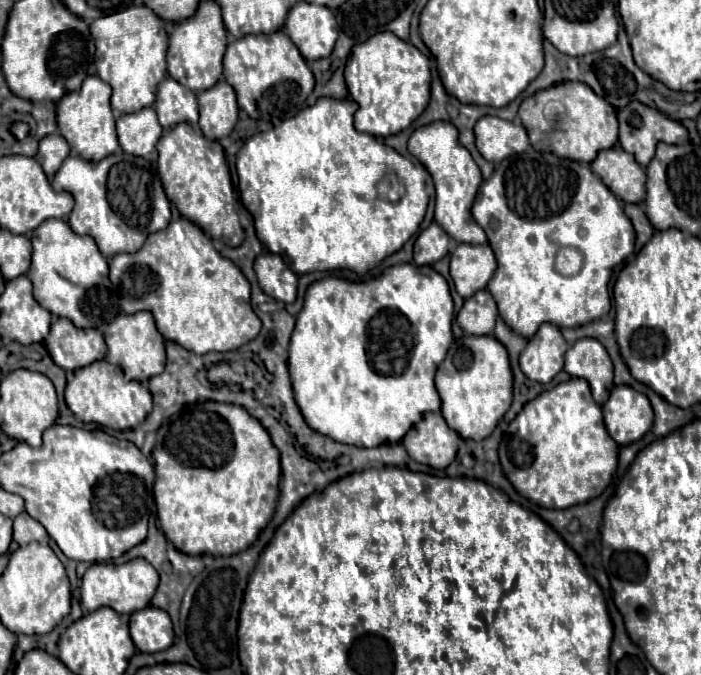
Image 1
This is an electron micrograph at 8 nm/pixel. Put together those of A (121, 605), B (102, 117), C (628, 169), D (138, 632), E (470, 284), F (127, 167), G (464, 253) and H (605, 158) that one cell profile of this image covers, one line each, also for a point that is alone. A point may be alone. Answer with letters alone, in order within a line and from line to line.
A
B
C H
D
E G
F

